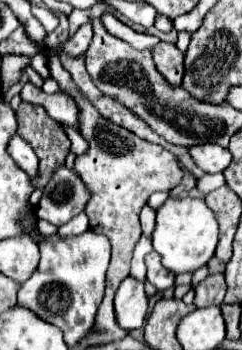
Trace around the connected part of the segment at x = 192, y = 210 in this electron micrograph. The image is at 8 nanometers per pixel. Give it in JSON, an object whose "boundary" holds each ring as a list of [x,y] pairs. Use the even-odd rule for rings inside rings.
{"boundary":[[[168,197],[164,205],[156,211],[156,227],[152,237],[154,251],[162,255],[164,267],[178,275],[186,271],[196,271],[210,261],[218,243],[218,223],[202,197]]]}

